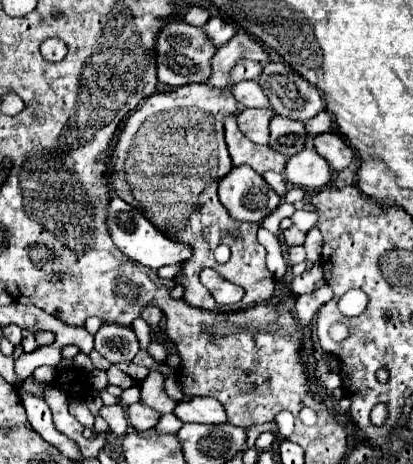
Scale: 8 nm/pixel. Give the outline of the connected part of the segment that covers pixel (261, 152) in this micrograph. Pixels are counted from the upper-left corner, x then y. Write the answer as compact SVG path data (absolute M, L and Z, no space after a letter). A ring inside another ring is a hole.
M230 114L224 120L224 130L226 130L226 144L228 144L228 152L232 156L234 166L242 166L248 164L250 168L254 168L258 174L264 174L268 170L274 172L282 172L286 166L286 158L282 154L278 154L276 150L272 150L270 146L258 146L254 142L250 142L236 124L236 116Z

